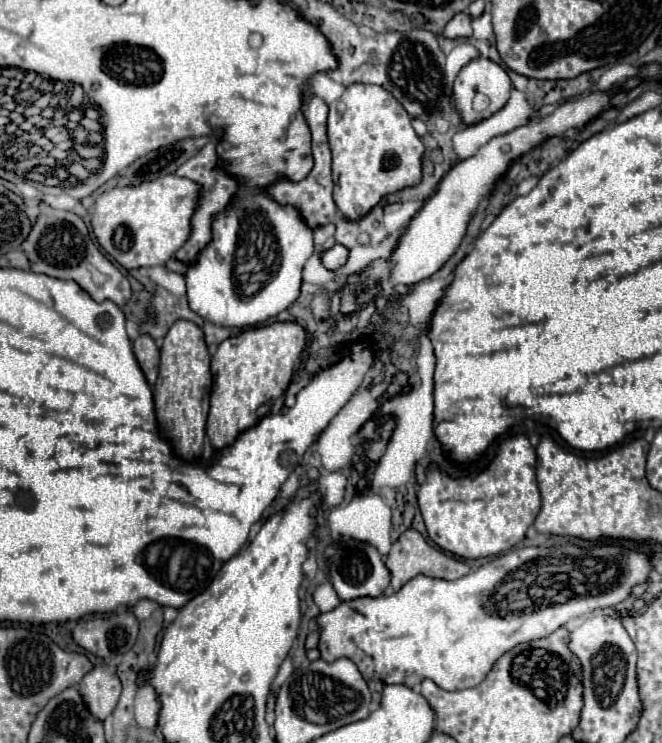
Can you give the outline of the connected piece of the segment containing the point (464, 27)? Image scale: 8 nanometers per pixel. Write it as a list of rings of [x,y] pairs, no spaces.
[[[460,12],[456,14],[444,28],[442,32],[444,38],[472,38],[472,28],[470,28],[470,16],[466,12]]]

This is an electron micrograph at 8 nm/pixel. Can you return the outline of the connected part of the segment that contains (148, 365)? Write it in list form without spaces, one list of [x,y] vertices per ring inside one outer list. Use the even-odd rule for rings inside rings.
[[[142,334],[140,338],[134,340],[134,356],[148,380],[150,386],[156,384],[158,378],[158,360],[160,360],[160,352],[154,344],[154,340],[148,334]]]

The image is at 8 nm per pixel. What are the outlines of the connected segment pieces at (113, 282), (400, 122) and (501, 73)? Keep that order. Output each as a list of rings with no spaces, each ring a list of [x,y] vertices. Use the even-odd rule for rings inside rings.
[[[40,202],[40,214],[20,248],[26,252],[32,272],[48,274],[62,280],[74,280],[96,302],[112,300],[114,304],[124,306],[130,298],[128,278],[94,246],[84,220],[74,212],[56,210],[50,204]]]
[[[350,84],[344,94],[330,104],[328,114],[328,140],[332,150],[332,178],[334,178],[334,202],[340,212],[358,220],[370,212],[386,194],[398,192],[406,186],[414,186],[422,180],[422,154],[424,144],[420,136],[412,128],[412,118],[404,110],[404,106],[382,86],[374,84]]]
[[[476,58],[462,68],[454,82],[454,108],[462,118],[462,124],[476,124],[496,114],[510,98],[512,82],[504,68],[488,58]],[[476,92],[484,92],[492,104],[490,110],[478,114],[472,110],[472,98]]]

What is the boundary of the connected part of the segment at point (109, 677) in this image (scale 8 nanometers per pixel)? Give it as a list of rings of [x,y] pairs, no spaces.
[[[108,664],[94,666],[78,684],[80,694],[88,710],[98,718],[104,720],[116,706],[120,698],[120,680],[116,676],[116,668]]]

